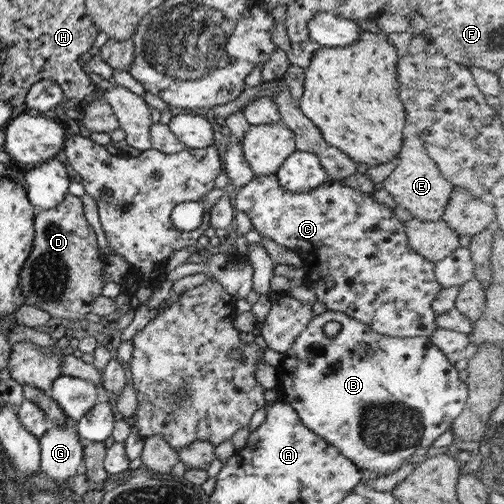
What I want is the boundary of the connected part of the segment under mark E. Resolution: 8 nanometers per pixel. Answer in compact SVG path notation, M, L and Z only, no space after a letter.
M410 135L402 140L402 149L397 156L397 166L384 179L383 188L389 192L396 205L411 213L411 218L435 222L442 219L444 208L455 188L423 152L422 140L417 135Z

